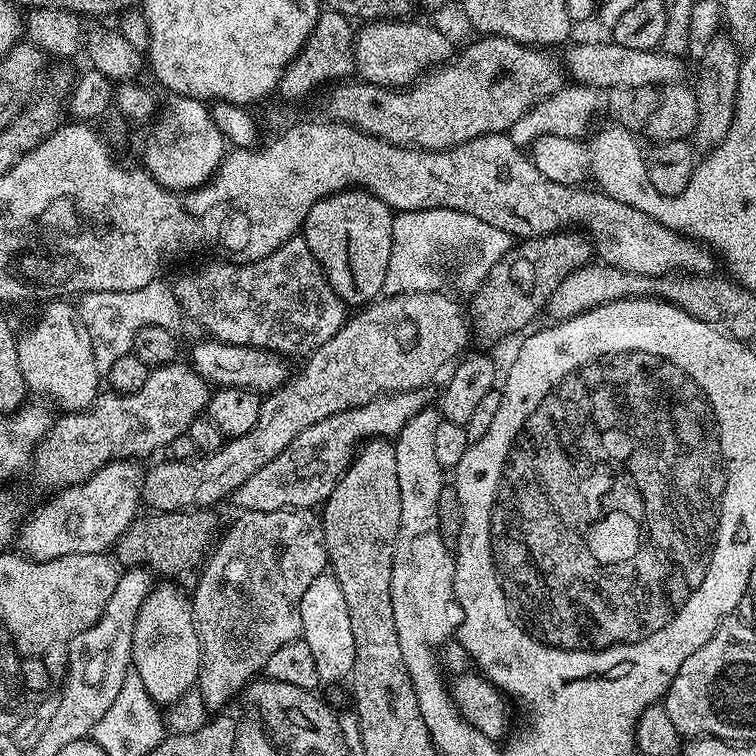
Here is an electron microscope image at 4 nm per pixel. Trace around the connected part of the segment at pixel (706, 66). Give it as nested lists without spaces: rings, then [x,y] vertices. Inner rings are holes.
[[[717,34],[712,36],[710,38],[710,46],[706,46],[706,50],[698,58],[697,64],[700,65],[694,68],[694,76],[696,72],[694,91],[698,98],[698,126],[693,130],[690,137],[690,143],[697,153],[707,154],[713,152],[722,142],[722,138],[726,138],[726,130],[730,130],[730,126],[734,122],[738,86],[740,85],[741,59],[741,49],[738,47],[736,41],[732,39],[731,35],[728,34]]]

